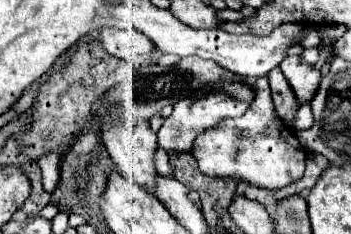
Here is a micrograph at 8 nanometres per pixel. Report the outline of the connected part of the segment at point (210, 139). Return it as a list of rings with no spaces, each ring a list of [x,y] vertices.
[[[263,76],[255,83],[257,99],[245,115],[235,119],[223,119],[215,127],[203,131],[195,143],[191,155],[197,159],[199,171],[207,177],[245,181],[251,187],[263,187],[267,191],[279,191],[305,173],[307,155],[299,145],[295,133],[275,113],[269,85],[269,77]]]

